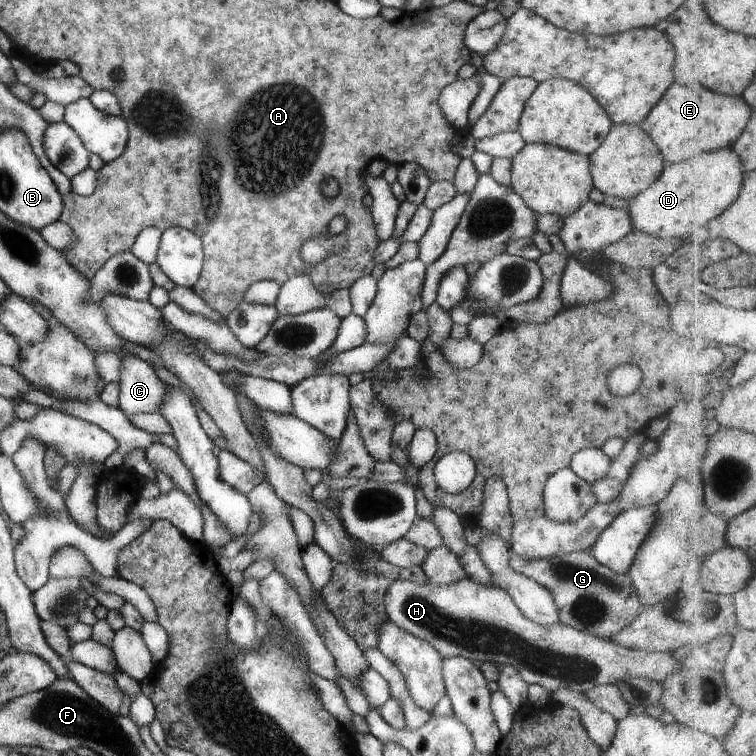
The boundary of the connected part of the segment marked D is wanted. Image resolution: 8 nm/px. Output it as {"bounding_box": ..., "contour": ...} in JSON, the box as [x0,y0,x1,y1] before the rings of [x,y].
{"bounding_box":[627,148,745,239],"contour":[[[721,148],[715,152],[705,152],[701,156],[695,153],[681,162],[666,163],[659,174],[659,178],[647,188],[628,200],[627,211],[631,218],[633,229],[655,236],[655,238],[671,239],[685,238],[693,229],[703,230],[709,222],[725,214],[741,196],[745,182],[745,168],[741,164],[741,158],[733,148]]]}

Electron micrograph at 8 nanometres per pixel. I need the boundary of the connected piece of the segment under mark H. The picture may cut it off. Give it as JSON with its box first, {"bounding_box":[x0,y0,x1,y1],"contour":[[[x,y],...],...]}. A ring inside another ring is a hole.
{"bounding_box":[382,577,682,696],"contour":[[[467,577],[443,585],[431,584],[427,580],[420,584],[409,580],[393,580],[387,586],[382,601],[389,621],[411,636],[431,644],[443,659],[459,657],[476,664],[491,663],[498,667],[509,665],[519,672],[527,684],[542,686],[549,693],[563,688],[585,696],[595,686],[617,686],[617,682],[627,682],[633,676],[643,676],[661,684],[665,676],[682,669],[681,664],[668,652],[623,648],[612,641],[593,638],[585,632],[569,628],[561,621],[551,626],[535,624],[519,612],[503,589],[483,586]]]}

